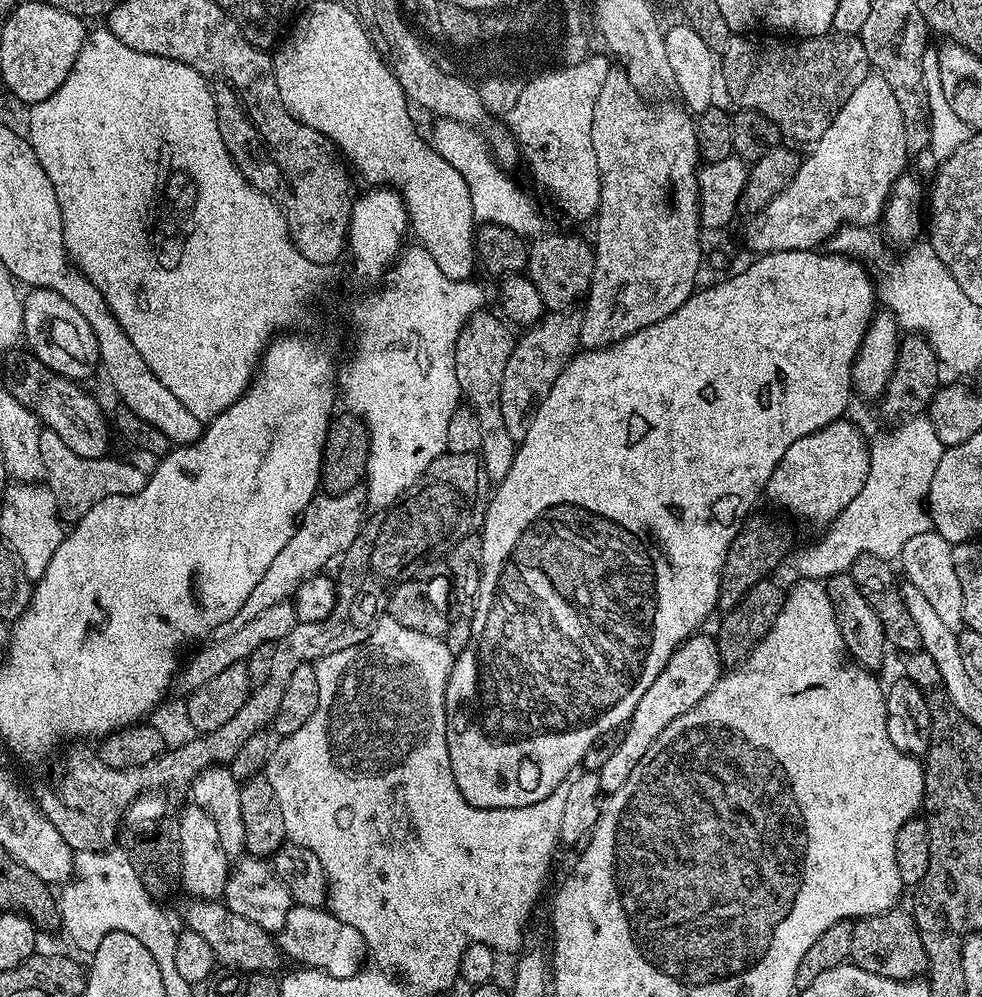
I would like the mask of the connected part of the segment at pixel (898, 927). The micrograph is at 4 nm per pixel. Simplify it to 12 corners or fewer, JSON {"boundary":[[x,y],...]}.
{"boundary":[[911,911],[854,923],[850,960],[870,974],[915,980],[928,970]]}

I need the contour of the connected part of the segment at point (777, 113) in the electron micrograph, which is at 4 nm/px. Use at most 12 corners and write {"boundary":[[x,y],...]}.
{"boundary":[[733,35],[722,88],[819,140],[870,75],[859,35]]}

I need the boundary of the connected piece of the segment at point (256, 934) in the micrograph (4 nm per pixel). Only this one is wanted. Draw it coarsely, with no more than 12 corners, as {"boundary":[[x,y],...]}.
{"boundary":[[220,900],[187,901],[183,927],[215,963],[241,974],[277,971],[273,933]]}

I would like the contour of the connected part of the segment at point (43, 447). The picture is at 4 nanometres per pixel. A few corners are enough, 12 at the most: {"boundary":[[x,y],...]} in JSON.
{"boundary":[[41,431],[47,487],[64,522],[149,478],[124,460],[78,458]]}

